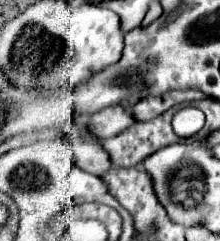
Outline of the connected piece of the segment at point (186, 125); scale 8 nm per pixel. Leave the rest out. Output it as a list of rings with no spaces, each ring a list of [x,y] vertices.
[[[184,107],[174,115],[174,131],[178,137],[196,135],[204,127],[204,113],[196,107]]]

